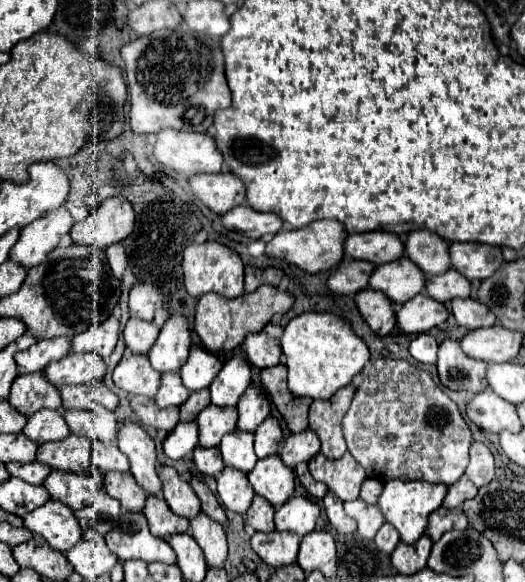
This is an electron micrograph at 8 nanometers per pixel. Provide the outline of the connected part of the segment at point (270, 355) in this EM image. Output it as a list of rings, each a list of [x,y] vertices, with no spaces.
[[[260,331],[256,335],[248,335],[244,341],[244,351],[246,351],[246,359],[260,369],[274,367],[280,363],[280,359],[278,359],[280,345],[266,331]]]

